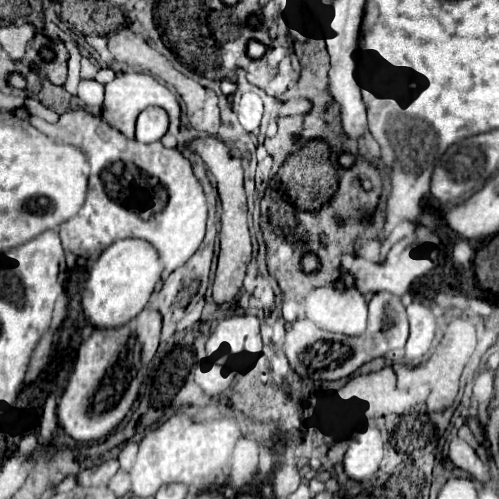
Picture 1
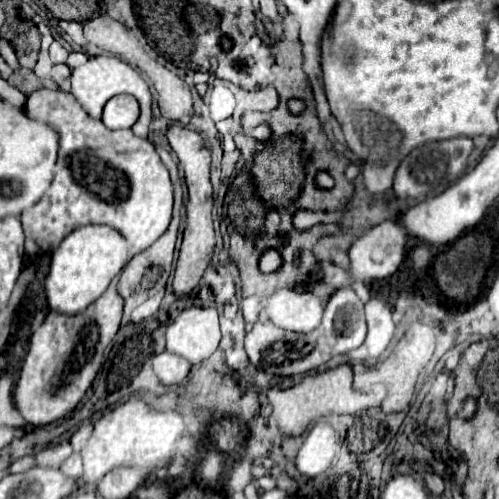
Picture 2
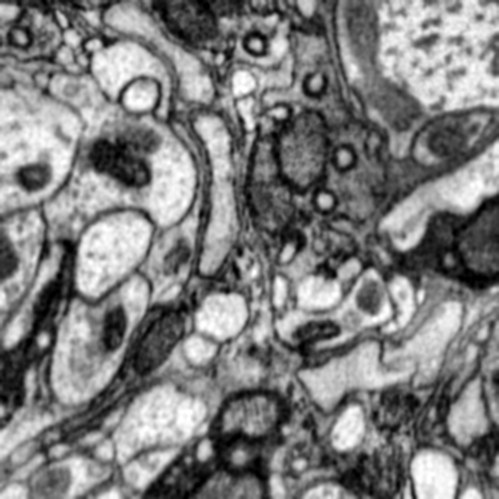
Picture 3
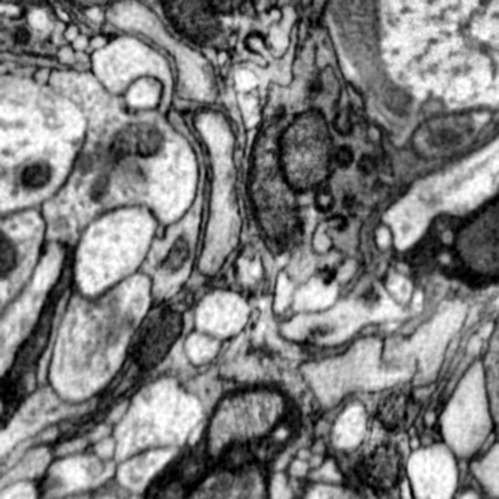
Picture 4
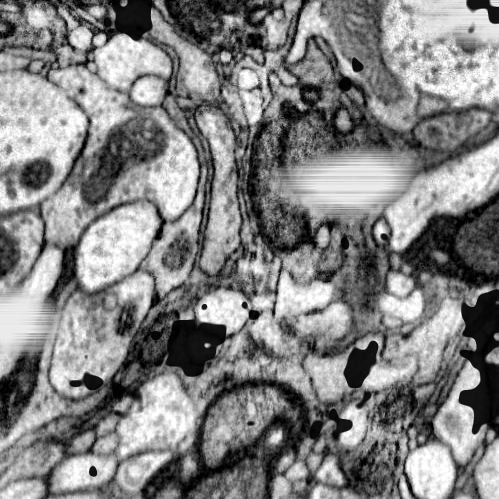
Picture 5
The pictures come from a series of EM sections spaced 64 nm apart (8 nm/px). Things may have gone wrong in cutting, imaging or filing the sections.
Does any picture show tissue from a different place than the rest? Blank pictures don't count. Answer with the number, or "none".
none

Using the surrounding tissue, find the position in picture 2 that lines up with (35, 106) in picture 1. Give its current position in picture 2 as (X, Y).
(4, 89)

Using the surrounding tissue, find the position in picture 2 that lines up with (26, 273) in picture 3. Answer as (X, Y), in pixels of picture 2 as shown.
(2, 283)

